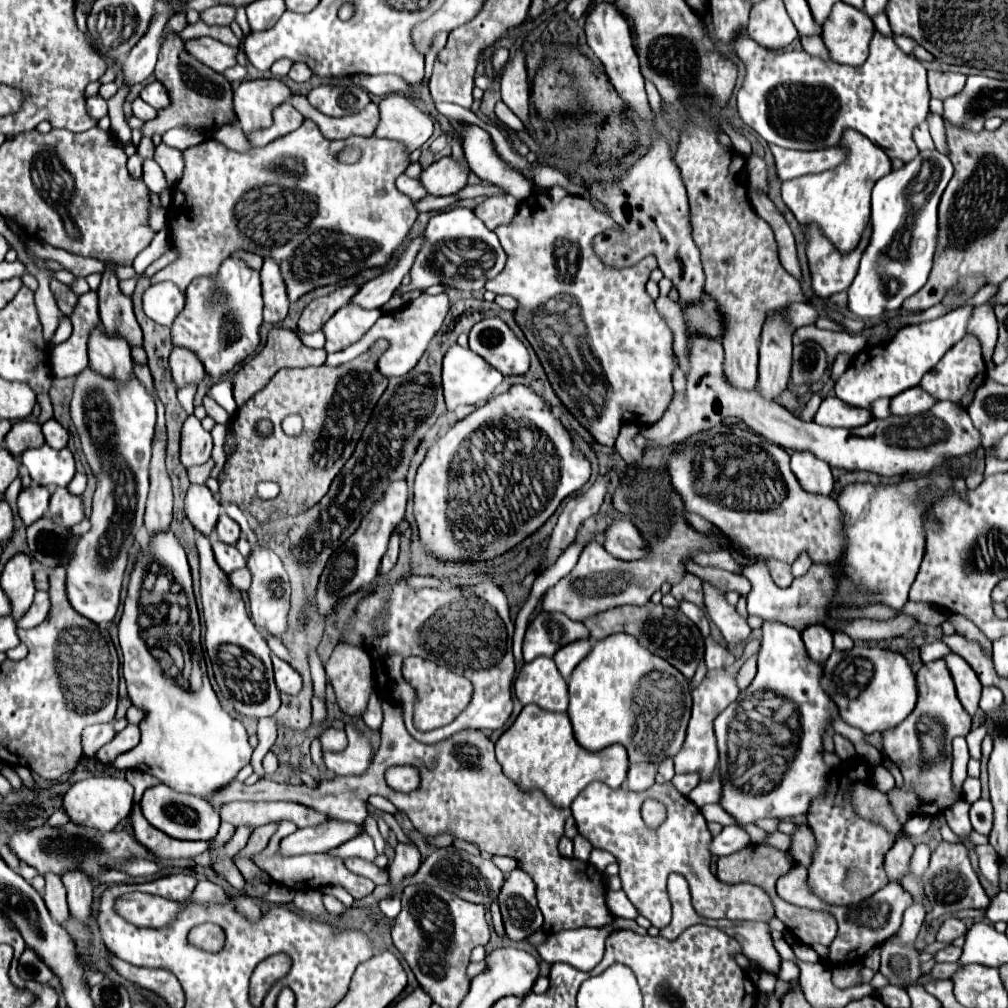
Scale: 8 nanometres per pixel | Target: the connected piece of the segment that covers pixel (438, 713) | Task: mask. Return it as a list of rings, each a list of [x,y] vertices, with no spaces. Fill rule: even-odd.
[[[408,657],[402,663],[402,675],[404,679],[414,687],[416,691],[416,703],[414,703],[414,727],[420,731],[432,731],[438,727],[448,725],[450,721],[454,721],[470,703],[472,697],[472,683],[462,677],[456,675],[452,671],[446,671],[444,667],[434,665],[432,661],[424,659],[424,657]]]

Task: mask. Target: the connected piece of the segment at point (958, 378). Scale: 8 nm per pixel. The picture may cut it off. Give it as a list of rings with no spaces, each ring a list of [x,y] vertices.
[[[966,335],[962,341],[958,341],[952,349],[948,349],[948,353],[938,361],[938,365],[934,369],[930,369],[930,373],[926,373],[920,381],[920,387],[930,393],[936,401],[956,401],[962,407],[968,407],[970,401],[974,399],[974,393],[978,389],[978,385],[982,383],[982,379],[986,379],[986,365],[982,359],[981,345],[978,345],[978,339],[974,335]]]

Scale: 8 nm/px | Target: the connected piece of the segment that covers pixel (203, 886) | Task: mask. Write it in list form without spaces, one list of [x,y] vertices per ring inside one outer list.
[[[200,879],[194,891],[194,899],[200,903],[208,903],[208,901],[226,901],[226,893],[222,891],[222,887],[214,885],[208,879]]]

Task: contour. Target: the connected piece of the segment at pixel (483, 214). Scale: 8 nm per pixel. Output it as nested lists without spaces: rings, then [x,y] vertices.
[[[510,195],[504,197],[488,197],[480,205],[474,207],[474,215],[482,219],[482,223],[494,231],[498,225],[508,225],[518,213],[518,201]]]

